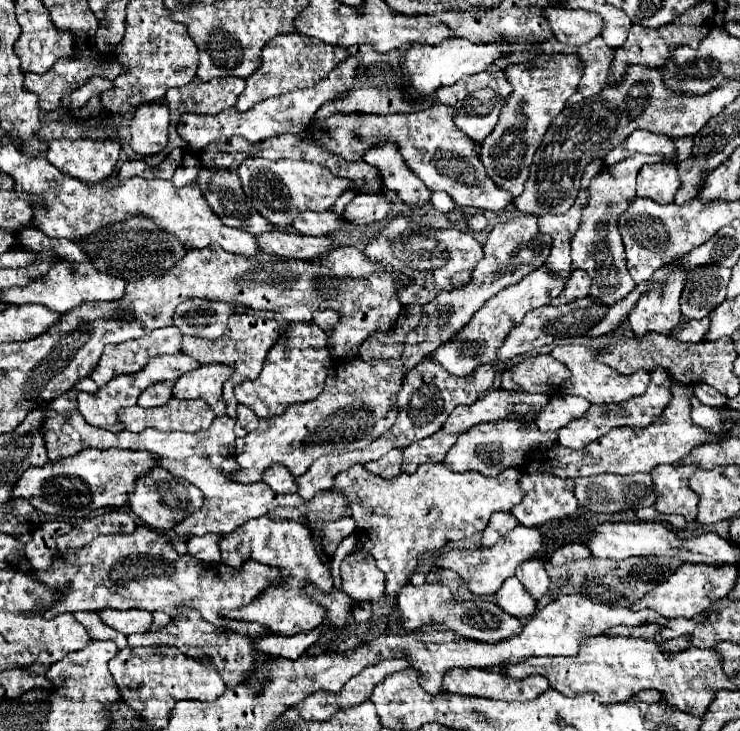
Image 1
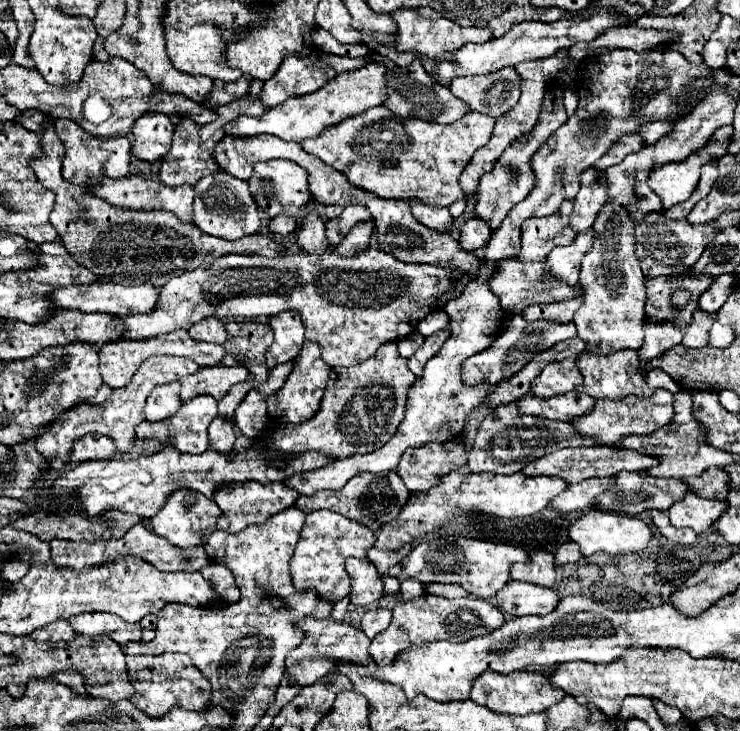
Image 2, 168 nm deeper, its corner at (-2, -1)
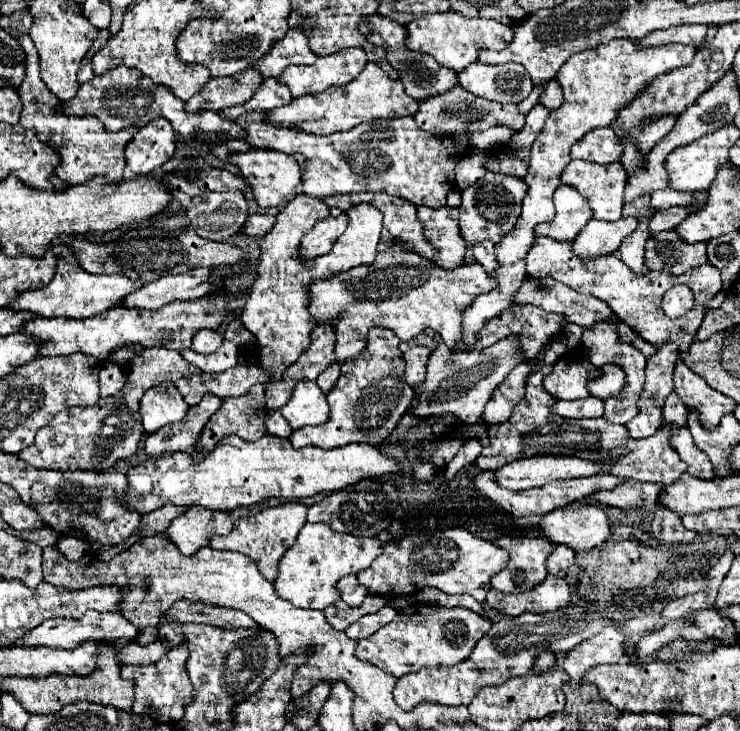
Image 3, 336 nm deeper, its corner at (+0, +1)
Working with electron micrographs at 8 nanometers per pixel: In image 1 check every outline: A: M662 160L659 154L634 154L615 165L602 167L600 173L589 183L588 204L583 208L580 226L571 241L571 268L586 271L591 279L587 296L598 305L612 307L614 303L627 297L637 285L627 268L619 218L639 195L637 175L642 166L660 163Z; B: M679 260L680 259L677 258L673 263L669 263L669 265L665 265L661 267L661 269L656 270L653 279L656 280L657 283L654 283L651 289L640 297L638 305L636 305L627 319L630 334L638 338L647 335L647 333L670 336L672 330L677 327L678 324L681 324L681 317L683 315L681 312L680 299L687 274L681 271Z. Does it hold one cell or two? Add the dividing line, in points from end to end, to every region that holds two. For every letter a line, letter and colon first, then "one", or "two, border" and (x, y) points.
A: one
B: one

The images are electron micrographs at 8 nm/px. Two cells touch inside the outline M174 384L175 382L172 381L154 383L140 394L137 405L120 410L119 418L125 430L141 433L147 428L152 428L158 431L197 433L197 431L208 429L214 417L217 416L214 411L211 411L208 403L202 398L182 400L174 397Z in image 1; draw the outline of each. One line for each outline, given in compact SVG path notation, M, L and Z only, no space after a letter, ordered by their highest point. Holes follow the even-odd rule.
M161 381L147 387L138 397L137 405L143 408L166 406L173 397L175 382Z
M174 396L166 406L143 408L133 405L119 412L125 430L133 433L141 433L147 428L197 433L208 429L216 416L202 398L182 400Z

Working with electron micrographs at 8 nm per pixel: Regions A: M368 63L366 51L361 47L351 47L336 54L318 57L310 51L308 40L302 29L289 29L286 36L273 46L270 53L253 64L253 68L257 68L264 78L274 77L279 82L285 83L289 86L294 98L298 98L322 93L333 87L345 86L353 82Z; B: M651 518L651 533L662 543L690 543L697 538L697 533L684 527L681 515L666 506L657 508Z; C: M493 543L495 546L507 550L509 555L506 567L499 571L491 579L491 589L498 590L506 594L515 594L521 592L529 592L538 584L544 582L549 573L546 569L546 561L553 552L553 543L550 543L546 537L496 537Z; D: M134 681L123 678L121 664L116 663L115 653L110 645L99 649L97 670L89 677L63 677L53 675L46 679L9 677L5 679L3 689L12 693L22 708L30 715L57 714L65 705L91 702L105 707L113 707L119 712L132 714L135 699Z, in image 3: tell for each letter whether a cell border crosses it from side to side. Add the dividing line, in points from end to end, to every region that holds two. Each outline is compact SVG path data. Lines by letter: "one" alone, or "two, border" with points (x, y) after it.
A: two, border (318, 57), (311, 64), (289, 65), (278, 78)
B: one
C: one
D: one

